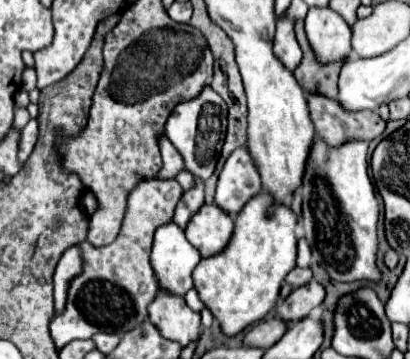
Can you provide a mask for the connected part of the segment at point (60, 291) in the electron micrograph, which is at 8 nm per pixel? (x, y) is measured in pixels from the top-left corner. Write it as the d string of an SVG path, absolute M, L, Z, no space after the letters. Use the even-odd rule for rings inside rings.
M74 245L58 261L53 275L56 313L62 313L64 307L66 307L66 297L68 297L70 281L76 279L82 273L82 261L80 259L82 259L82 249L78 249L78 245Z

